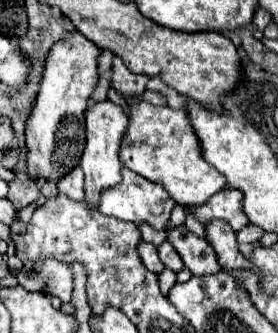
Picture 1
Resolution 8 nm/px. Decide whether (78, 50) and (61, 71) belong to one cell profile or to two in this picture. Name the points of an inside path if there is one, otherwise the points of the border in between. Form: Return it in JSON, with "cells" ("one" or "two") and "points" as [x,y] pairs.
{"cells":"one","points":[[68,60]]}

